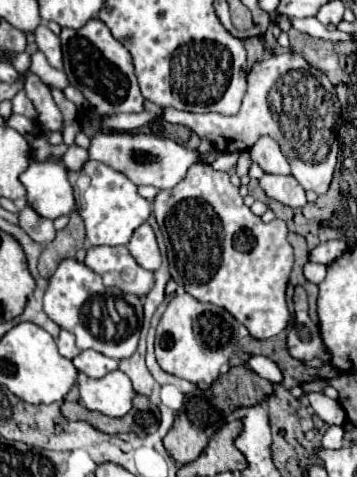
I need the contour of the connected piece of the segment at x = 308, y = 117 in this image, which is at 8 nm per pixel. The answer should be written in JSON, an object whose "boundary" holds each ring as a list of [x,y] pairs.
{"boundary":[[[271,54],[249,70],[247,92],[243,96],[241,110],[235,116],[193,114],[179,112],[177,108],[163,108],[161,118],[173,124],[183,124],[199,136],[209,136],[215,148],[223,152],[243,152],[249,150],[259,136],[271,136],[283,150],[291,164],[291,174],[305,190],[317,194],[327,192],[333,168],[339,154],[337,140],[337,120],[341,116],[341,104],[335,94],[335,86],[317,68],[309,66],[301,54]]]}

